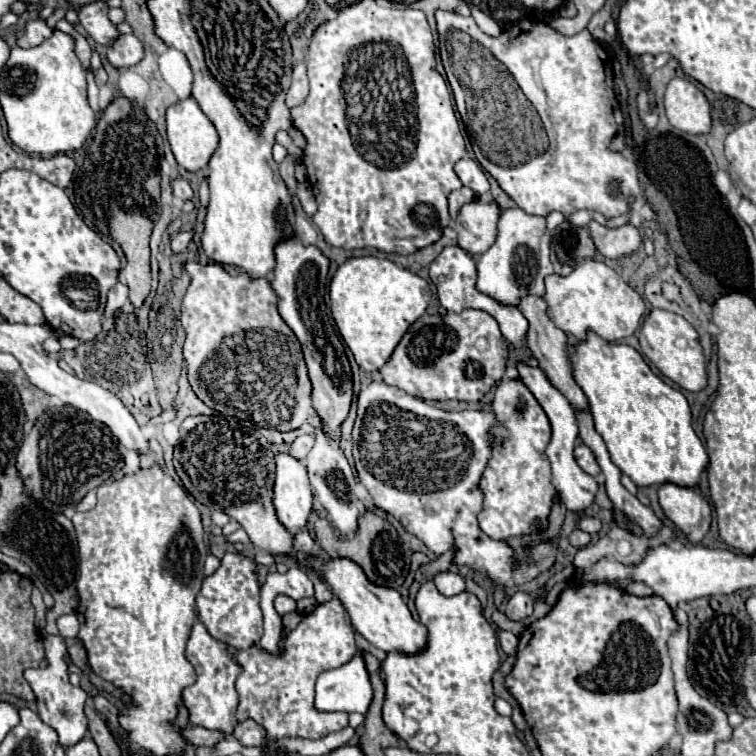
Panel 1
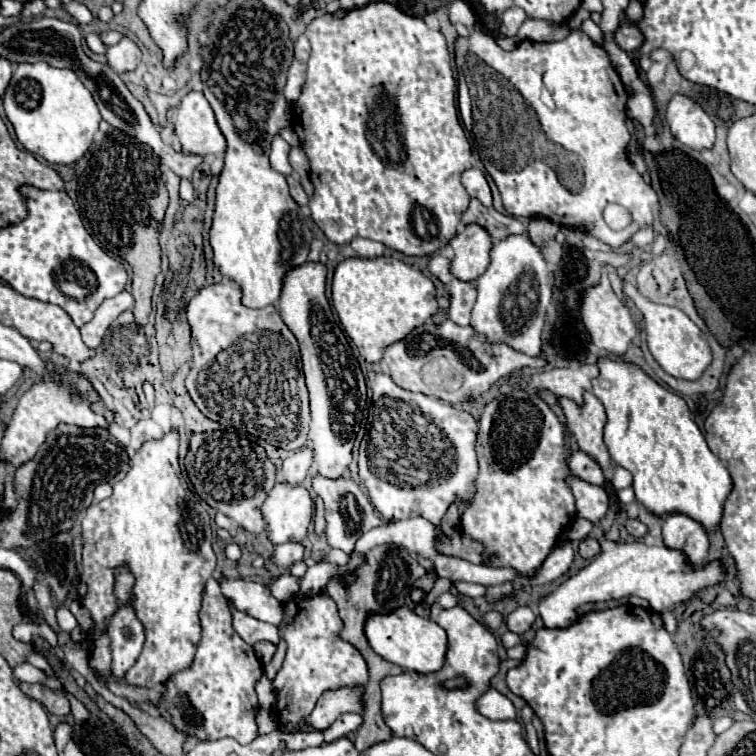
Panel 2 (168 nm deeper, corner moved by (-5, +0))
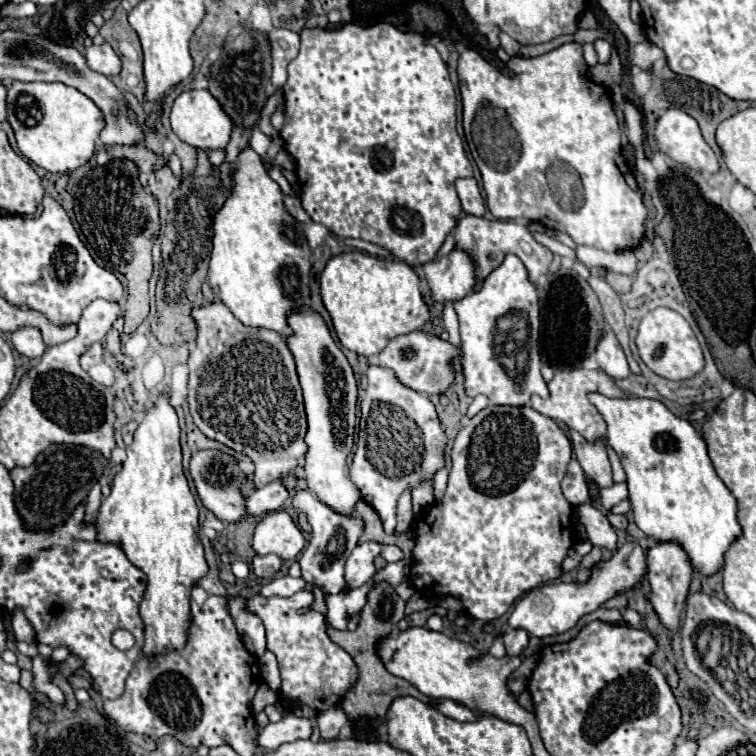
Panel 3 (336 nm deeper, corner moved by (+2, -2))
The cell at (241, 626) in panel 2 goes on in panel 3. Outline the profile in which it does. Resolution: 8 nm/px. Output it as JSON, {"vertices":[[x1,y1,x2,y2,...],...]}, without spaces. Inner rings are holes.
{"vertices":[[266,650,266,662,260,664,262,668,262,676,268,682,270,690,280,694,280,676,278,676,278,664,276,664,276,656,272,656,272,652]]}

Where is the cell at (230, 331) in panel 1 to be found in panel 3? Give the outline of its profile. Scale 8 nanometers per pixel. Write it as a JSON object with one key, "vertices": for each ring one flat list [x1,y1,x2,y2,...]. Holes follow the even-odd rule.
{"vertices":[[214,300,210,306,192,310,192,316,198,322,198,348,190,356,190,380,188,380,188,404,194,418,194,424,208,438,248,456,254,464,254,486,262,488,270,482,282,480,286,490,292,492,296,488,296,468,298,458,306,454,306,412,302,390,298,384,298,374,294,366,294,356,286,346,286,340,262,328,244,328,240,320]]}

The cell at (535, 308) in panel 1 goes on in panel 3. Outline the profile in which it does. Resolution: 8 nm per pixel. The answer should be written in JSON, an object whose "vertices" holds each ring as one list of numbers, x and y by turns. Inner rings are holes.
{"vertices":[[570,430,570,440,576,452,576,460,580,462,584,474,592,478,600,488,614,486,610,460,604,448,600,448,600,444,588,444,578,432,572,432,572,430]]}

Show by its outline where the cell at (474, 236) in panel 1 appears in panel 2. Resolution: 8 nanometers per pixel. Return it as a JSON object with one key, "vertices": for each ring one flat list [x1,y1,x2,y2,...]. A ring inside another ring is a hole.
{"vertices":[[469,224,461,228,461,232,449,242,455,250,455,258,451,262,451,274,459,280,477,280,483,270,489,266,489,250,491,250,491,234,479,226]]}

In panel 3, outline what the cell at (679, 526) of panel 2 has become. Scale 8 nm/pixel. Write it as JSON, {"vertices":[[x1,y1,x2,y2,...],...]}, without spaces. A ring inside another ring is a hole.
{"vertices":[[656,544,648,550,648,560,646,560,646,578,650,584,650,594,648,600,658,614,662,626,668,630,668,634,678,634,680,622,682,622,682,610,684,602,688,596,688,586,692,578,692,566,688,564,688,556,684,556,684,550,678,544]]}

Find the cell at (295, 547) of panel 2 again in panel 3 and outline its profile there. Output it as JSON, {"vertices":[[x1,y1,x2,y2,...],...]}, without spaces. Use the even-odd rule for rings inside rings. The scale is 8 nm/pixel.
{"vertices":[[256,556,252,560,252,572,258,576,258,578,274,578,276,572,282,568,282,560,278,556]]}

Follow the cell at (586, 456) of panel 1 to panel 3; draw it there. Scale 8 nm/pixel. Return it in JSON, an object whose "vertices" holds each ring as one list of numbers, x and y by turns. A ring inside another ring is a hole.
{"vertices":[[576,460,570,462,568,472,562,480,562,494,564,498,572,504,572,506,580,506,584,502,588,502,588,484,586,484,586,476,580,468,580,464,576,464]]}

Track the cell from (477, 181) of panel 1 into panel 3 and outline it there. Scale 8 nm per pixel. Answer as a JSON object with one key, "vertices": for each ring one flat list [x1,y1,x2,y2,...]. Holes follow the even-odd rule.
{"vertices":[[474,178,456,180,454,186,456,186,458,198,460,198,460,202,462,202,462,210,464,210,466,214,482,216,482,214,486,212,484,198,482,198,480,188,478,188,478,182,476,182]]}

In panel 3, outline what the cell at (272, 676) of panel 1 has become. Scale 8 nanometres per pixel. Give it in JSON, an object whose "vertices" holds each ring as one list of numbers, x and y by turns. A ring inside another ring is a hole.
{"vertices":[[300,590,288,598,252,596,246,600,246,610,256,614,266,628,266,648,274,652,278,660,282,676,280,696,286,700,286,706,290,706,292,700,300,700,316,712,322,712,338,704,344,692,352,688,352,684,356,682,356,664,346,650,330,640,330,636,326,634,324,616,320,612,298,612,300,608,310,606,312,600,312,594,306,590]]}

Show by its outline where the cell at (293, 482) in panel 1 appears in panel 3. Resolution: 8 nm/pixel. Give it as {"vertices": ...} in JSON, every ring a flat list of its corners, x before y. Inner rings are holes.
{"vertices":[[270,512,266,514,254,532,254,552,258,556,266,554,276,554,284,562,296,560,296,556,304,548,304,536,300,528,292,522,292,518,284,512]]}

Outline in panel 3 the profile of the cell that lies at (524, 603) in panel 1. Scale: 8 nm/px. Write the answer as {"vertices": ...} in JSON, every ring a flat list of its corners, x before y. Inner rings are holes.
{"vertices":[[524,630,504,632,504,644,506,644,508,656,520,656,524,652,524,648,528,646,528,634]]}

